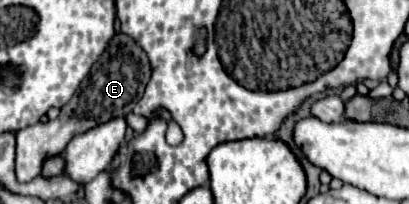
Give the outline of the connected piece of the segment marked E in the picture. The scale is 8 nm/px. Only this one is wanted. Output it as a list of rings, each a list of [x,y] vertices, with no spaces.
[[[118,32],[112,38],[108,50],[92,66],[88,78],[84,78],[76,94],[72,96],[72,100],[60,110],[60,116],[56,120],[50,120],[46,124],[38,122],[34,126],[28,126],[26,130],[16,132],[16,178],[18,182],[34,180],[42,172],[46,158],[62,154],[70,138],[74,138],[76,134],[84,134],[86,130],[94,126],[100,126],[112,118],[126,116],[128,112],[132,112],[136,102],[142,98],[148,80],[150,80],[150,62],[144,50],[130,36]]]

